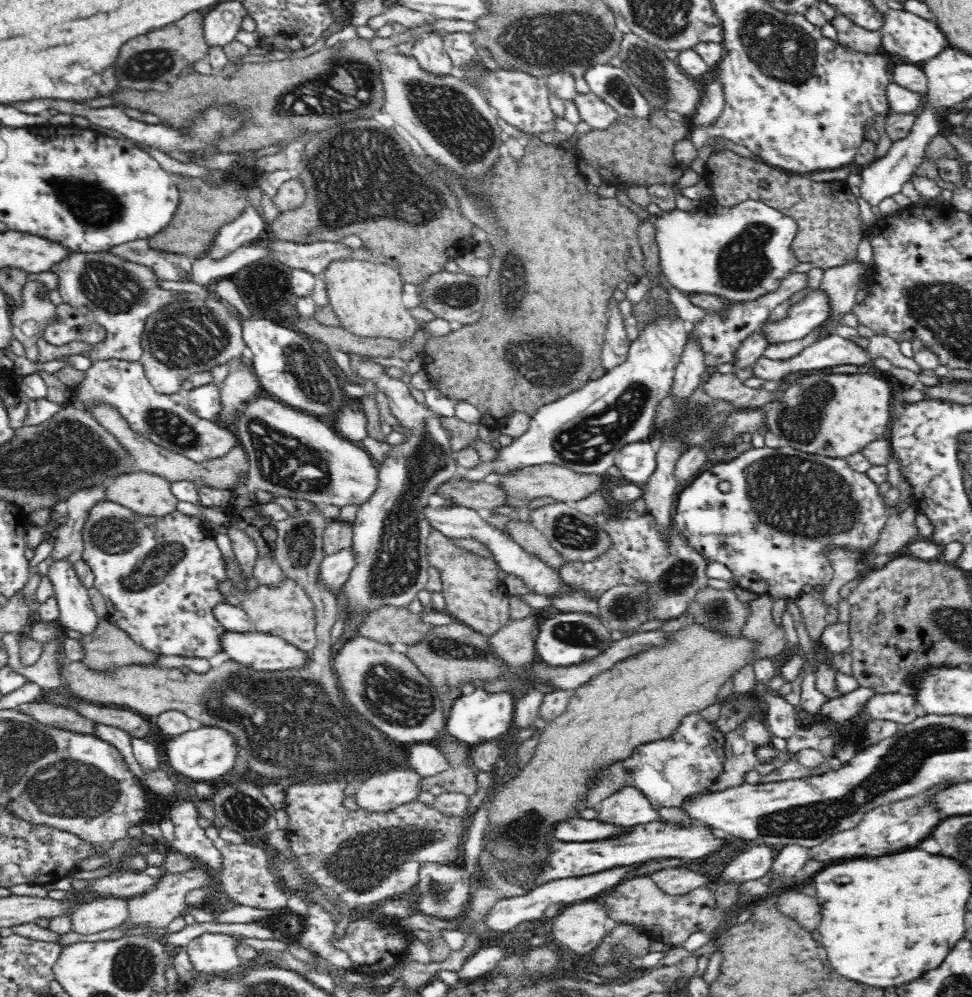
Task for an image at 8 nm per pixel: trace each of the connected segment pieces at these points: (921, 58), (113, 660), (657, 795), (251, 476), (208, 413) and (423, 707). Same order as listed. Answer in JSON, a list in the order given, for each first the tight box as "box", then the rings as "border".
[{"box":[880,9,951,65],"border":[[[904,9],[888,10],[880,32],[882,36],[882,51],[901,56],[907,59],[912,65],[925,64],[951,47],[945,33],[938,26],[937,22],[924,20],[918,14],[913,14]]]},{"box":[79,616,158,669],"border":[[[106,616],[100,617],[94,632],[84,635],[79,642],[85,649],[82,661],[94,669],[127,664],[154,665],[158,662],[158,654],[137,644],[124,629],[108,621]]]},{"box":[583,713,725,809],"border":[[[686,713],[686,716],[679,722],[675,731],[664,739],[650,741],[649,743],[637,746],[632,756],[622,762],[612,764],[610,770],[602,770],[597,781],[596,788],[590,790],[588,799],[584,800],[583,806],[597,808],[598,802],[610,796],[622,786],[636,786],[656,809],[676,807],[687,796],[707,791],[714,782],[714,778],[722,772],[723,744],[725,734],[718,729],[714,723],[706,721],[700,713]]]},{"box":[228,391,379,508],"border":[[[262,391],[239,406],[233,428],[246,449],[249,470],[245,484],[234,489],[234,498],[228,504],[235,504],[237,508],[253,506],[256,489],[339,508],[360,506],[370,500],[379,464],[365,448],[340,438],[327,422],[314,414],[295,409]]]},{"box":[185,382,221,422],"border":[[[213,382],[185,392],[185,400],[194,416],[202,420],[217,422],[218,414],[221,412],[219,387],[219,384]]]},{"box":[331,636,443,745],"border":[[[357,636],[344,643],[331,663],[339,688],[342,688],[340,694],[344,694],[350,708],[360,716],[364,716],[372,726],[384,733],[391,741],[398,745],[412,741],[426,742],[441,732],[443,714],[438,696],[443,691],[437,690],[429,683],[427,676],[406,653],[400,654],[392,646]]]}]

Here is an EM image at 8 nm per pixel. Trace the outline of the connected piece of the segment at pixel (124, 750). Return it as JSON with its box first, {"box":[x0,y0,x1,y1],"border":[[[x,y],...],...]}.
{"box":[96,723,146,788],"border":[[[96,723],[96,730],[98,730],[98,736],[96,737],[112,744],[118,749],[128,765],[128,769],[137,777],[139,784],[143,788],[146,788],[145,773],[141,770],[141,766],[133,754],[133,748],[130,742],[131,736],[120,728],[106,724]]]}

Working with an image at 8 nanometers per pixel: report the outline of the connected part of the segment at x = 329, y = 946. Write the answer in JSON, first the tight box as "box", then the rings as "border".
{"box":[297,901,362,971],"border":[[[309,901],[307,904],[310,914],[297,941],[305,949],[324,957],[328,962],[345,971],[356,970],[362,966],[352,961],[345,950],[338,949],[334,945],[334,928],[337,922],[332,914],[319,904],[309,904]]]}

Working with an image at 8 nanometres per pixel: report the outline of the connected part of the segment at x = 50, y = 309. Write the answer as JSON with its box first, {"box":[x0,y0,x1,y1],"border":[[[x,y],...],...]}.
{"box":[10,280,62,362],"border":[[[40,280],[25,282],[20,289],[22,306],[11,306],[10,321],[16,340],[22,344],[26,356],[35,362],[38,356],[38,340],[48,326],[62,322],[58,314],[59,300]]]}

